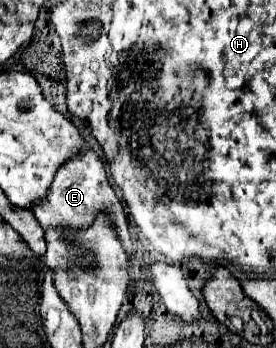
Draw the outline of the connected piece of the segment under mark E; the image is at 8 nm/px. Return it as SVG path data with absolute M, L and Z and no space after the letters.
M85 149L79 157L69 159L67 163L63 163L53 179L53 185L49 189L49 195L43 203L37 203L33 207L33 215L37 217L37 221L41 223L43 229L47 227L73 227L73 229L81 229L81 227L91 227L95 213L107 213L111 219L111 225L115 227L119 241L123 243L123 249L129 257L129 267L131 267L131 255L133 255L133 241L129 237L127 231L127 217L123 211L123 205L119 201L119 197L115 195L113 187L107 181L105 175L105 167L101 163L101 159L97 157L95 151Z

